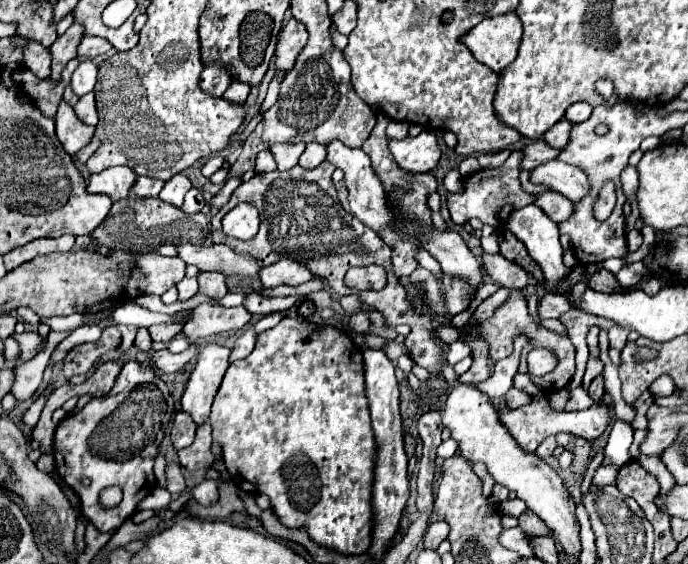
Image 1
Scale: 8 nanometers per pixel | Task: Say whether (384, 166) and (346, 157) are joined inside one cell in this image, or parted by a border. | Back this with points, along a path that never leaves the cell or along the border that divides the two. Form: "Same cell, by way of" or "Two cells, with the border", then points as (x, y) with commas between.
Two cells, with the border (361, 147), (363, 152), (369, 156), (375, 174), (381, 179), (381, 184), (384, 186), (384, 195), (387, 196), (388, 203), (391, 205), (396, 219)

